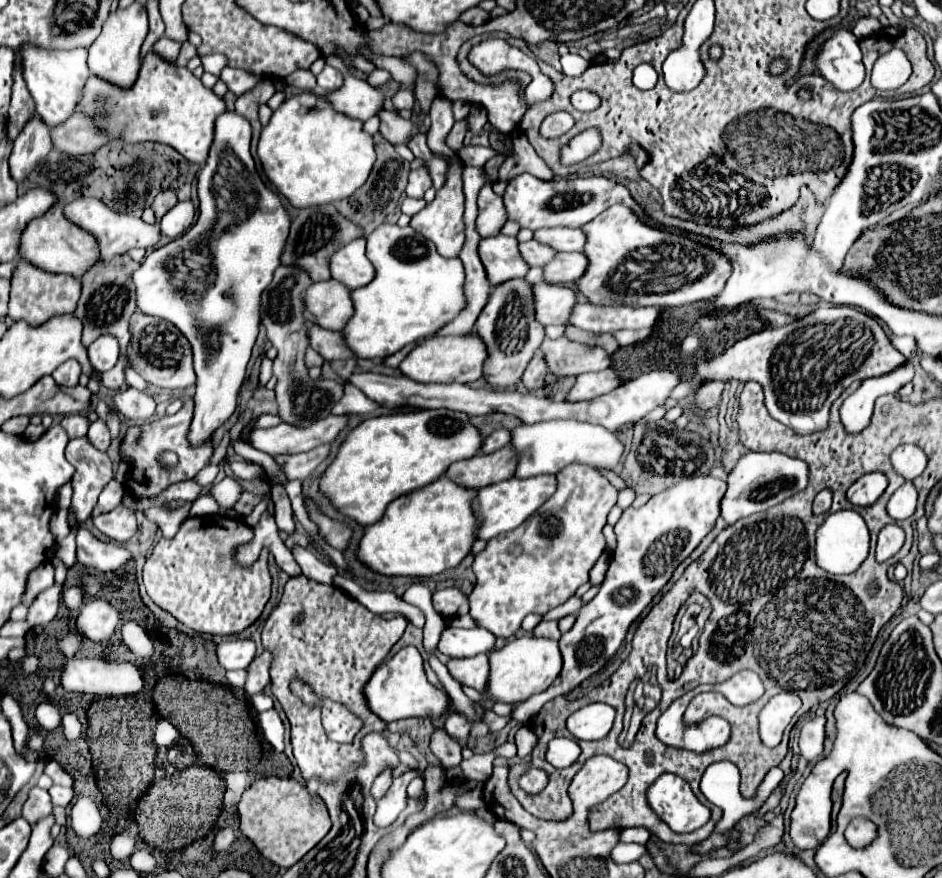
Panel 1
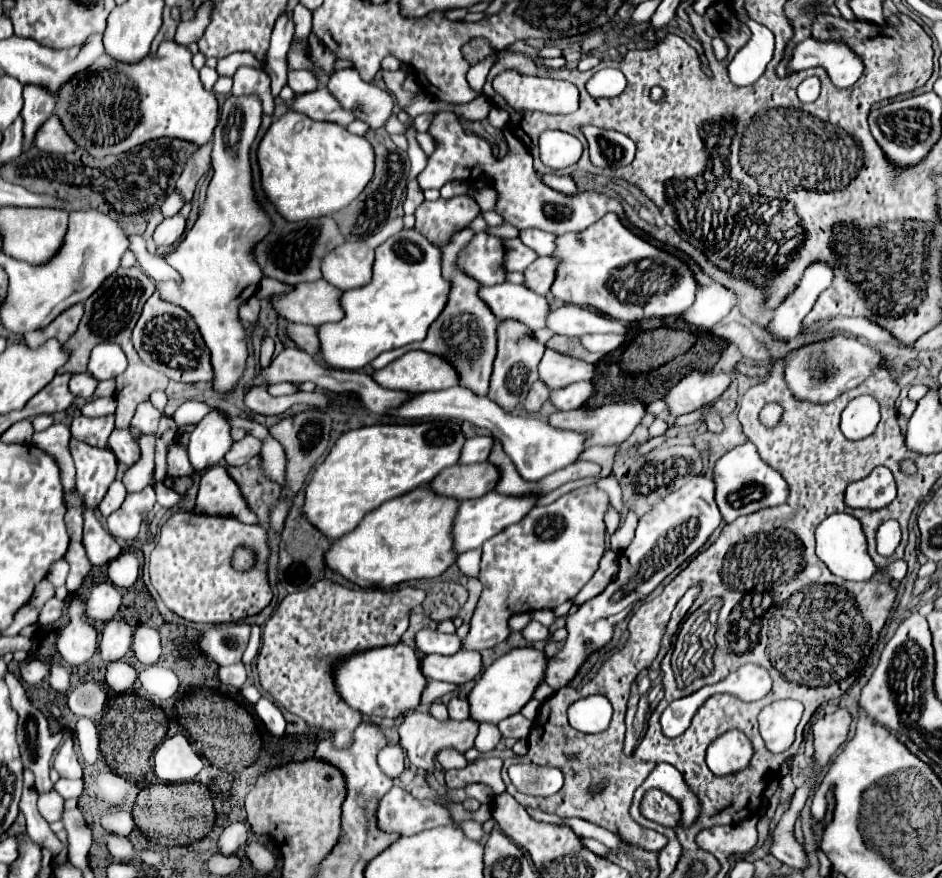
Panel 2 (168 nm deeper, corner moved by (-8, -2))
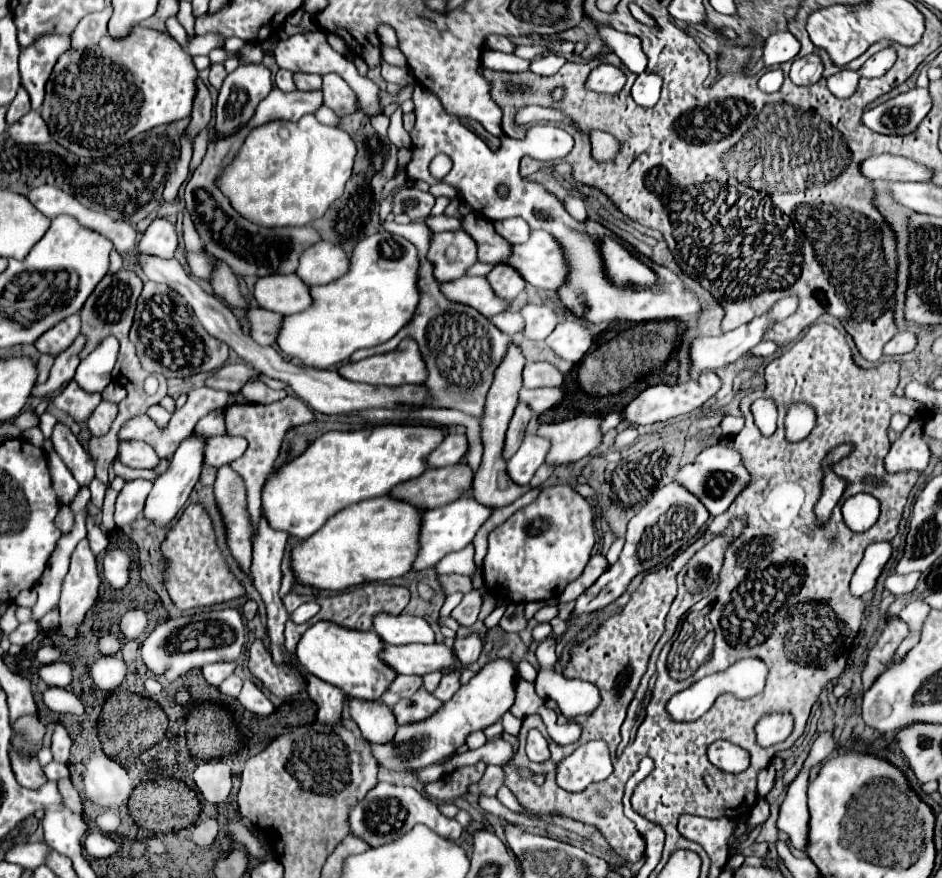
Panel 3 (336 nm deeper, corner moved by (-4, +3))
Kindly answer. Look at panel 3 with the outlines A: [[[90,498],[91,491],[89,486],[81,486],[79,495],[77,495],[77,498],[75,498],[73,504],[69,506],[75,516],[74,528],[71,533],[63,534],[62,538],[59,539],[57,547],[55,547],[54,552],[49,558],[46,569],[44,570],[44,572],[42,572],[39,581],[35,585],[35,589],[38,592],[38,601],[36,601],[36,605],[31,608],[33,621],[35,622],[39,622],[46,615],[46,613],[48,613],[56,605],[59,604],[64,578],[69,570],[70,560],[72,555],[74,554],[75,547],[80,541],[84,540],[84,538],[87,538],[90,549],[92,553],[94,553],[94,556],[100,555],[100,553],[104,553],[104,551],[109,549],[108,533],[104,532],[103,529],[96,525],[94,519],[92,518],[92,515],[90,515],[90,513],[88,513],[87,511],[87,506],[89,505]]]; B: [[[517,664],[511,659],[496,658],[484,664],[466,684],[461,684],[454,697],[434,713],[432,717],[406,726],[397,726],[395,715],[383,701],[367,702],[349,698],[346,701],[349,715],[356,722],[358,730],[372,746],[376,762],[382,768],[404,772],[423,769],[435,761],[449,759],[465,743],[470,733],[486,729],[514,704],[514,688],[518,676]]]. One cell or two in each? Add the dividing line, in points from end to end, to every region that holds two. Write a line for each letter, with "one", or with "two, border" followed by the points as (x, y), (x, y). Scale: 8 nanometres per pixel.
A: two, border (87, 512), (84, 519), (87, 537)
B: two, border (399, 726), (391, 742), (371, 744)

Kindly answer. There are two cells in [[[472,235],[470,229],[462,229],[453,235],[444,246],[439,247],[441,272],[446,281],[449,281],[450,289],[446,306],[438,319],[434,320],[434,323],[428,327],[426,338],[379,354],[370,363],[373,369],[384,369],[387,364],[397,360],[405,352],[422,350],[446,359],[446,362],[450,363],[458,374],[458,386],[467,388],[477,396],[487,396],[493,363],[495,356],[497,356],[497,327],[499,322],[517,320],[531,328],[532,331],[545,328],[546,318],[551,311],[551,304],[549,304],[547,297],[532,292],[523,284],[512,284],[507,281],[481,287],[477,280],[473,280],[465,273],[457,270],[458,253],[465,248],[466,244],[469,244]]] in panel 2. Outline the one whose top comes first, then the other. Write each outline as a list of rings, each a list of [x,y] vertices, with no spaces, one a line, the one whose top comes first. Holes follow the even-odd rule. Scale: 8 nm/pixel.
[[[462,229],[453,235],[444,246],[439,247],[441,272],[446,281],[449,281],[450,289],[446,306],[438,319],[434,320],[434,323],[428,327],[426,338],[379,354],[370,363],[373,369],[384,369],[387,364],[397,360],[405,352],[422,350],[446,359],[446,362],[450,363],[458,374],[458,386],[467,388],[477,396],[488,395],[493,363],[495,356],[497,356],[497,327],[499,323],[490,308],[487,308],[486,304],[478,296],[477,290],[481,286],[479,286],[477,280],[473,280],[466,276],[465,273],[457,270],[458,253],[465,248],[466,244],[469,244],[472,235],[473,233],[470,229]]]
[[[502,282],[477,290],[480,299],[499,322],[517,320],[532,331],[545,328],[551,304],[547,297],[532,292],[523,284]]]

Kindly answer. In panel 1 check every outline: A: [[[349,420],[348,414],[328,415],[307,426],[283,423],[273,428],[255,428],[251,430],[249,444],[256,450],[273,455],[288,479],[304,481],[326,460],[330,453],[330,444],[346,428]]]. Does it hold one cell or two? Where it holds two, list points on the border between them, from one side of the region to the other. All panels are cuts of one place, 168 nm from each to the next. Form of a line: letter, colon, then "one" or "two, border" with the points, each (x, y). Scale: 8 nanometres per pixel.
A: two, border (329, 444), (322, 443), (307, 451), (297, 453), (273, 455)

